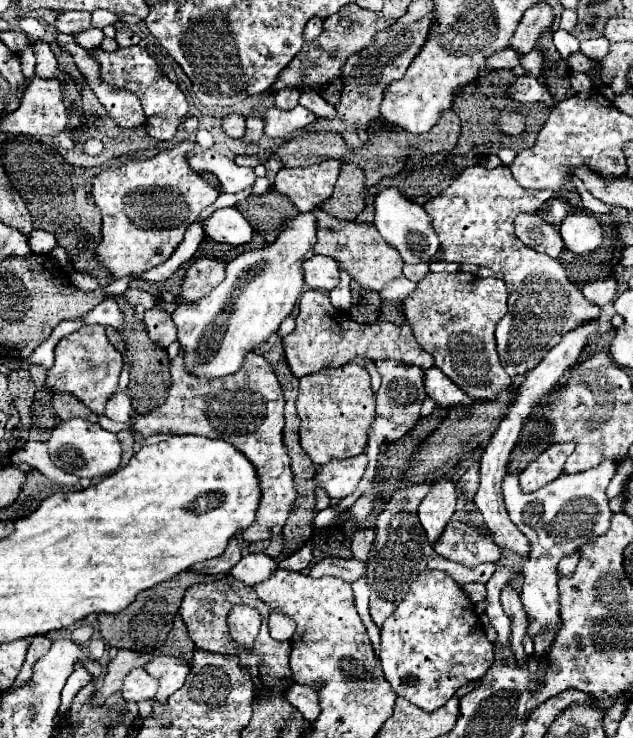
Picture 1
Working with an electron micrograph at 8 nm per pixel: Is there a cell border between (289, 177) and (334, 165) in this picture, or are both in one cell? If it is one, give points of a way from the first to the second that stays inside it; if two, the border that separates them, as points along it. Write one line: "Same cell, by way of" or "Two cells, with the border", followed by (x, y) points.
Same cell, by way of (304, 193)

